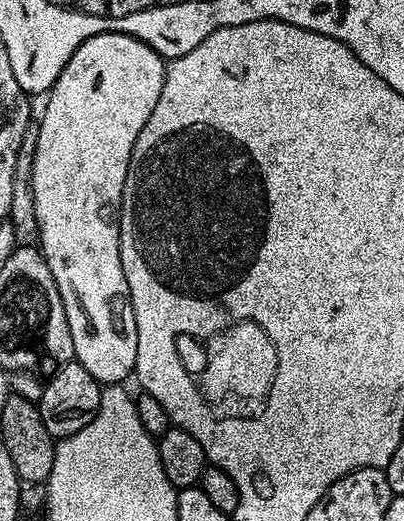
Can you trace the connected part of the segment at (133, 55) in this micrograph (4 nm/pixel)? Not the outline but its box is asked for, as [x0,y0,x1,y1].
[31,34,166,384]

